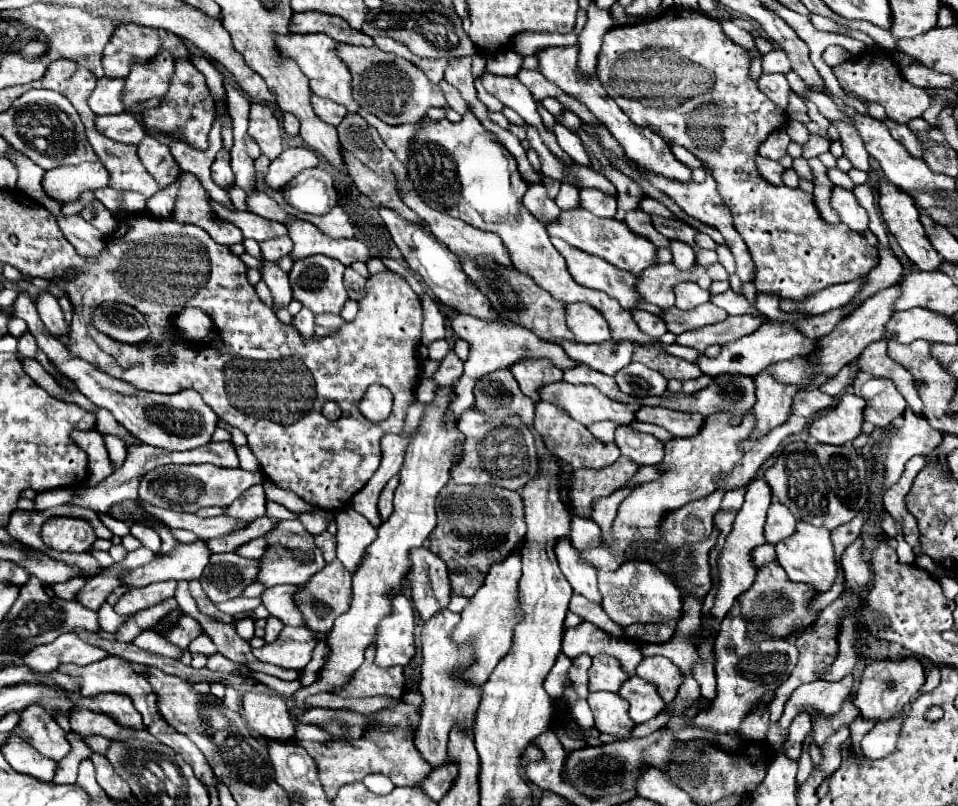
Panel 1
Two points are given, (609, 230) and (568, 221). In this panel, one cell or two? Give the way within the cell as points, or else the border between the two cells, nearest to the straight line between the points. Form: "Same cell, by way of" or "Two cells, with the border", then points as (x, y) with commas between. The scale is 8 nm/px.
Same cell, by way of (589, 228)

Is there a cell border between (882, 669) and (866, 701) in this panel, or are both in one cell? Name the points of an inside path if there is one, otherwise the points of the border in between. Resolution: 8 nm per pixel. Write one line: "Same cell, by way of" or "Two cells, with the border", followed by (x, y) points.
Same cell, by way of (875, 684)

